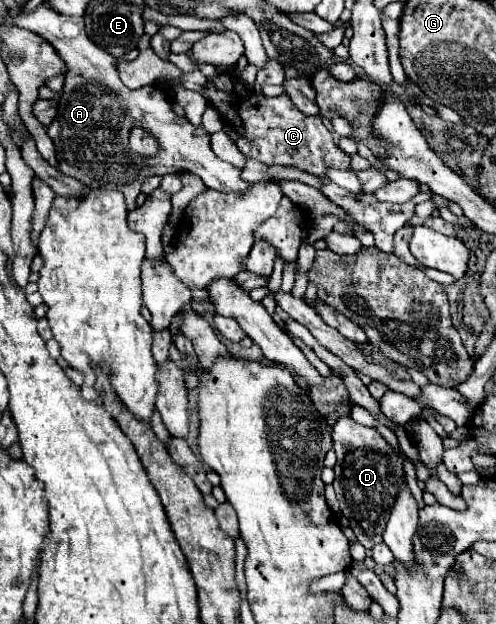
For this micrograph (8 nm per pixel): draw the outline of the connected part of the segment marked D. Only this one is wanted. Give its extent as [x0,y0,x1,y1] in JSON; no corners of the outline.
[332,416,404,548]

